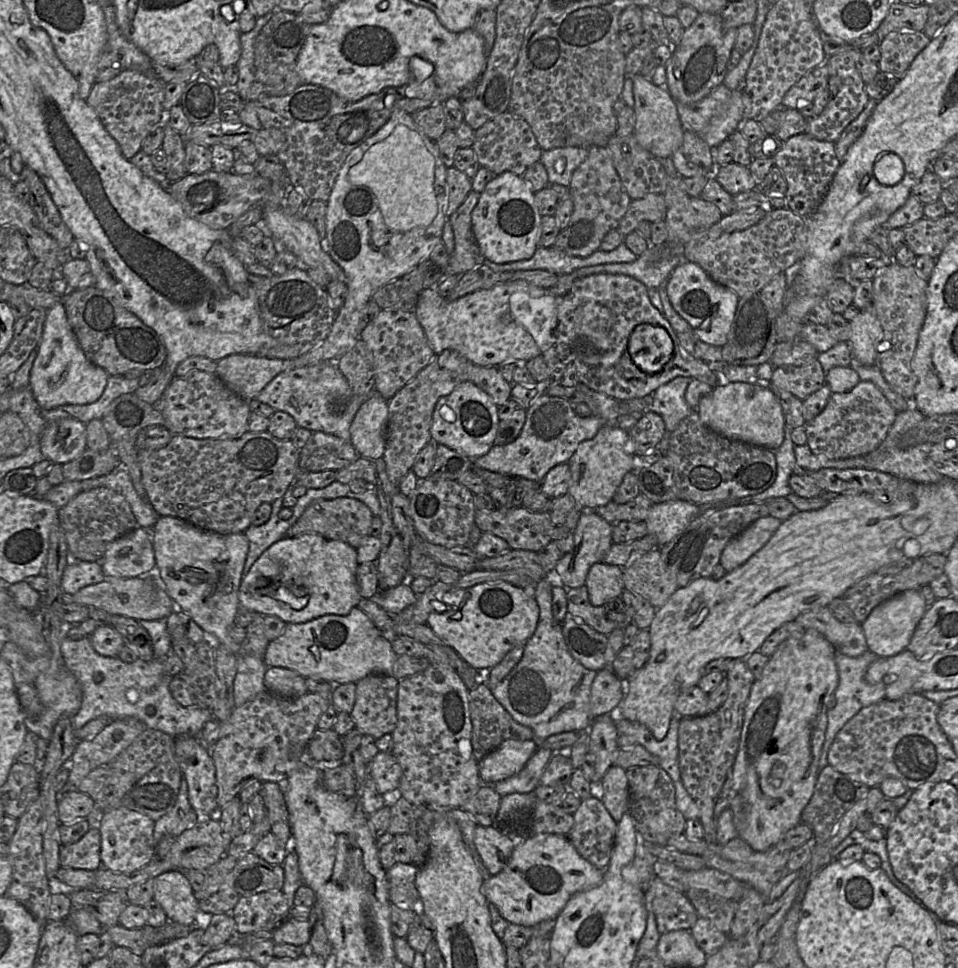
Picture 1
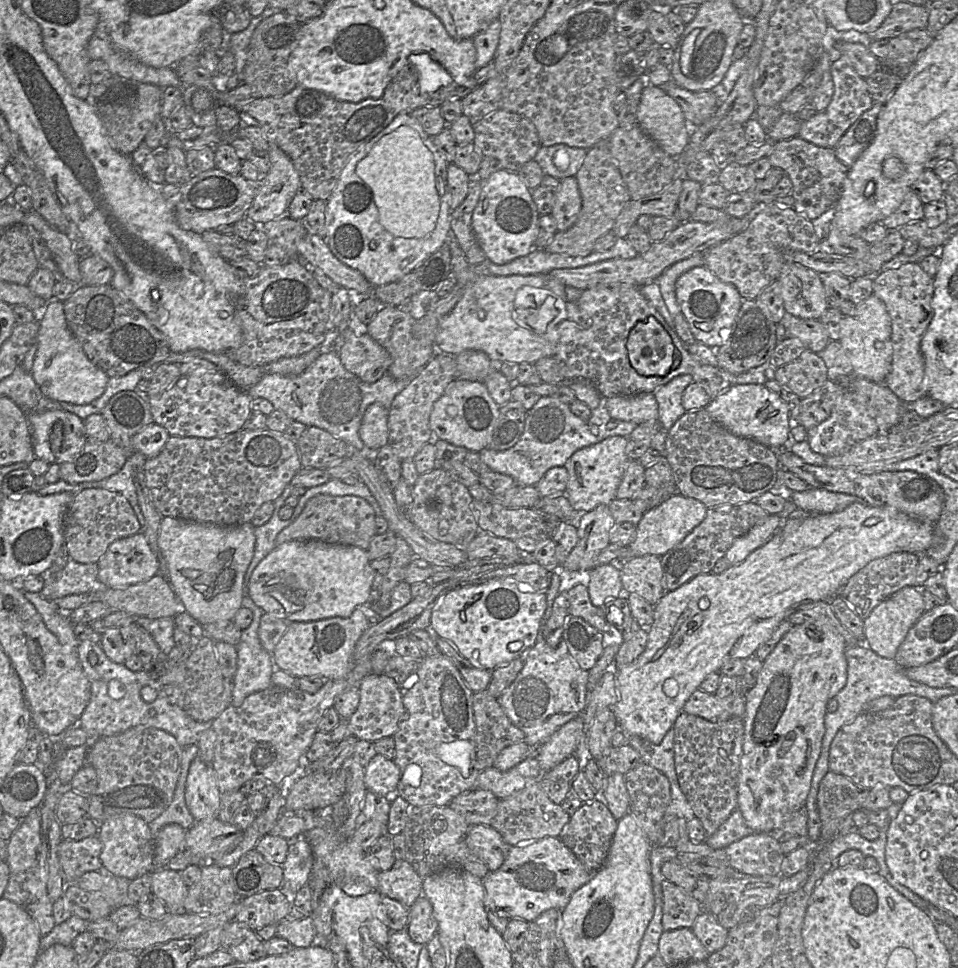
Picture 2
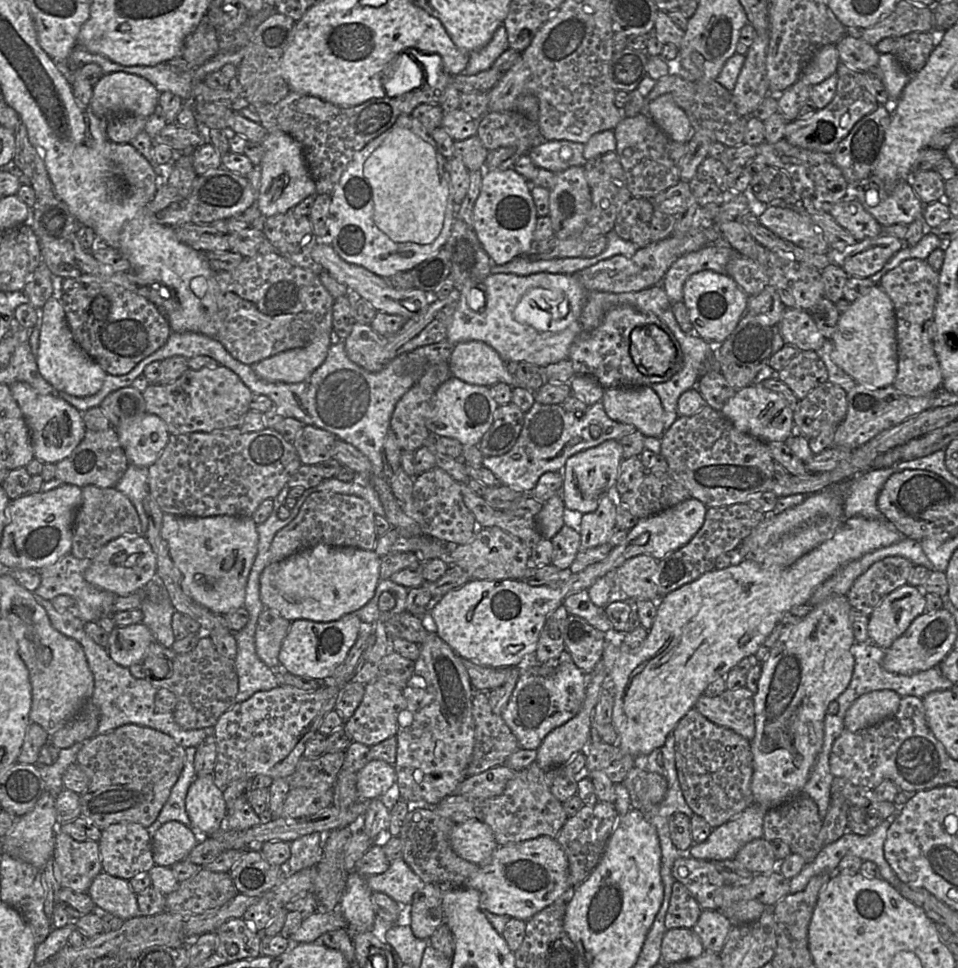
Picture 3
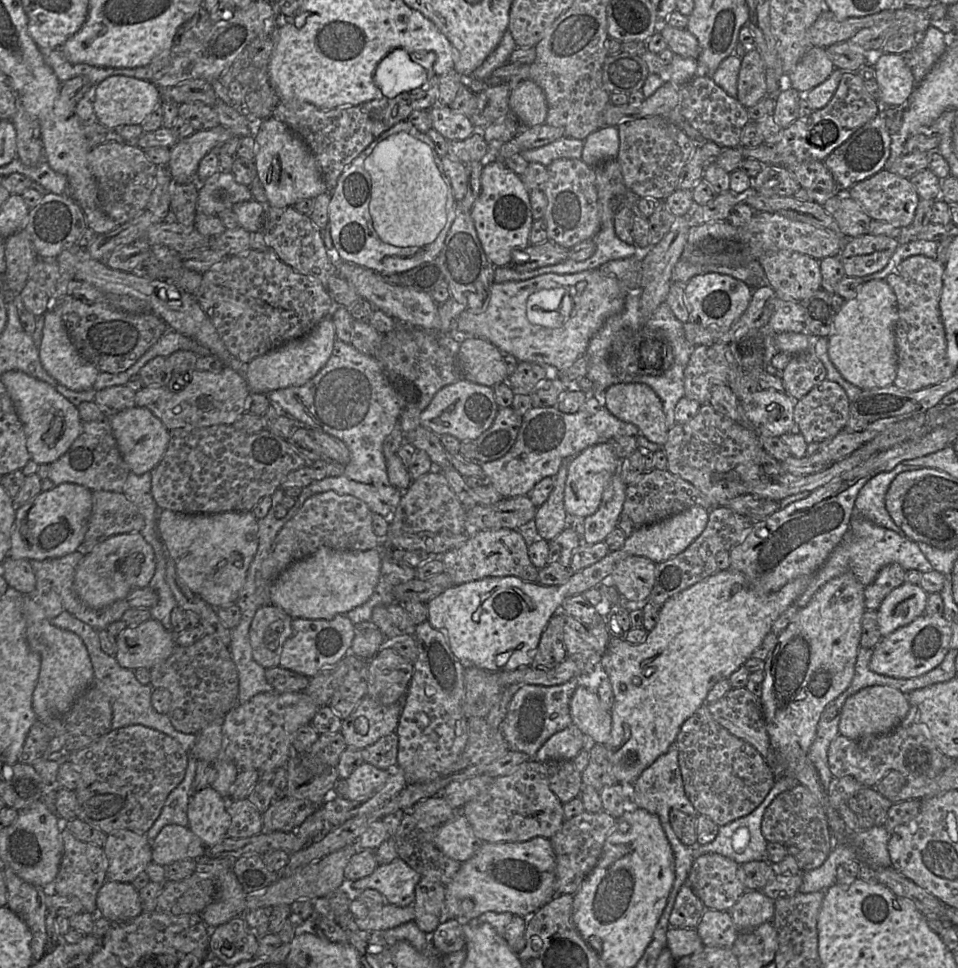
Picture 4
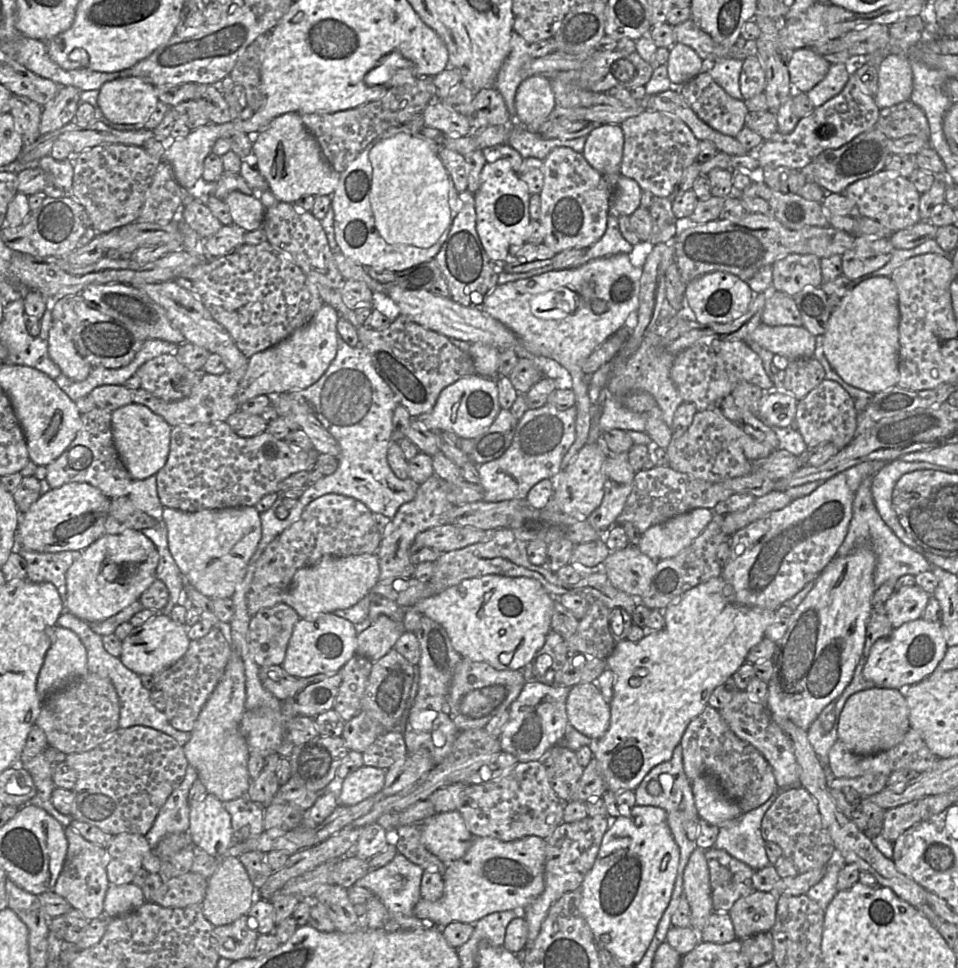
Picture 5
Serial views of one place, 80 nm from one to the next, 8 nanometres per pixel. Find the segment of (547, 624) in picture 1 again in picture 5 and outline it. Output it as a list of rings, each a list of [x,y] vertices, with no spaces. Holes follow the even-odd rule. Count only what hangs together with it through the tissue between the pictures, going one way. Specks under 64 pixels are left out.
[[[537,681],[528,682],[517,699],[509,707],[509,719],[499,737],[503,752],[514,755],[519,762],[540,761],[555,745],[562,742],[567,726],[566,700],[569,687],[550,687]]]

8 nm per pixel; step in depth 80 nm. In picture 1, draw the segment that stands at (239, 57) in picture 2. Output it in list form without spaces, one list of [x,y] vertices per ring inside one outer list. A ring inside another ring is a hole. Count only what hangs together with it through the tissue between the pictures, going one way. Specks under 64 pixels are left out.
[[[274,11],[257,17],[254,28],[240,35],[241,56],[237,62],[238,80],[232,88],[245,101],[245,95],[250,85],[255,81],[254,43],[262,27],[270,20]]]

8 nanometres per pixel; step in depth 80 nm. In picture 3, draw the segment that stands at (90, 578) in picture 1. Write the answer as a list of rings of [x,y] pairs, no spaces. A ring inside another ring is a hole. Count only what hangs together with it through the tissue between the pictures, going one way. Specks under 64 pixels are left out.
[[[69,553],[54,564],[39,569],[41,582],[39,587],[33,591],[34,596],[38,595],[47,600],[51,600],[58,595],[71,596],[75,600],[75,605],[67,610],[71,611],[84,622],[97,622],[104,616],[112,616],[113,614],[110,614],[110,605],[113,603],[117,595],[101,589],[85,580],[84,572],[90,564],[90,559],[80,559]]]

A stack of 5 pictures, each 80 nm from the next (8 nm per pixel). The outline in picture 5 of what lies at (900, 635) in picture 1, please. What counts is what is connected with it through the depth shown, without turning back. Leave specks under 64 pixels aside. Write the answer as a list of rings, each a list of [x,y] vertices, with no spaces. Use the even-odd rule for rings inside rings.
[[[913,585],[894,592],[884,603],[893,629],[921,618],[929,598],[920,586]]]

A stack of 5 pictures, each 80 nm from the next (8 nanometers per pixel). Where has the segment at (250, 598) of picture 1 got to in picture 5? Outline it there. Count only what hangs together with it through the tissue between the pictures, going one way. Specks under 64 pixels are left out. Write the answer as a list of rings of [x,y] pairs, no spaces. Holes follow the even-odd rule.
[[[376,554],[347,557],[327,555],[316,564],[295,572],[282,603],[293,608],[301,619],[313,620],[321,615],[354,606],[379,582],[379,574]]]

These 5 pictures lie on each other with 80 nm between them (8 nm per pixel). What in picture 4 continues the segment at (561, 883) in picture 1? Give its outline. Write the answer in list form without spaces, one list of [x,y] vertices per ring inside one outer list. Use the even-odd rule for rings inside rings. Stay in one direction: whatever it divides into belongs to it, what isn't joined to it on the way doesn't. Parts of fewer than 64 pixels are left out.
[[[535,837],[524,842],[483,842],[475,854],[461,864],[460,869],[446,886],[444,919],[457,919],[463,923],[475,922],[485,912],[510,912],[529,918],[555,896],[556,857],[551,842]],[[469,898],[474,902],[471,912],[462,910],[461,902]]]

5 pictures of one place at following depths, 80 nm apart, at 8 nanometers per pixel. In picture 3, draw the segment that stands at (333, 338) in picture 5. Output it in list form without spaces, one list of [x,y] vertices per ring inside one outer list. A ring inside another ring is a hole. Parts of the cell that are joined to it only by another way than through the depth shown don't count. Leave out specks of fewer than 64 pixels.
[[[325,333],[305,347],[280,352],[251,366],[266,381],[298,383],[325,361],[330,346],[330,333]]]

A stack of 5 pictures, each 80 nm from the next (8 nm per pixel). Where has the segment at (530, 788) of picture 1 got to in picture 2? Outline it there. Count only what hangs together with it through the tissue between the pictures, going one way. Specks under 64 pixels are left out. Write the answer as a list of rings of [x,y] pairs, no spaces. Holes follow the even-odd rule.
[[[526,758],[507,771],[494,767],[481,771],[474,788],[489,790],[498,799],[505,799],[524,789],[528,783],[539,780],[541,775],[537,758]]]

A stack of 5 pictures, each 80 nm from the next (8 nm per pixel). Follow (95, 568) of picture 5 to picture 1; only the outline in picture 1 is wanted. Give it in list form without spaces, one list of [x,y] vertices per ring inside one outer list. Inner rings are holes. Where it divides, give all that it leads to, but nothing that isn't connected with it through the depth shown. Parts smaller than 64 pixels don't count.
[[[137,526],[112,541],[100,563],[108,577],[132,578],[152,574],[156,563],[152,528]]]

